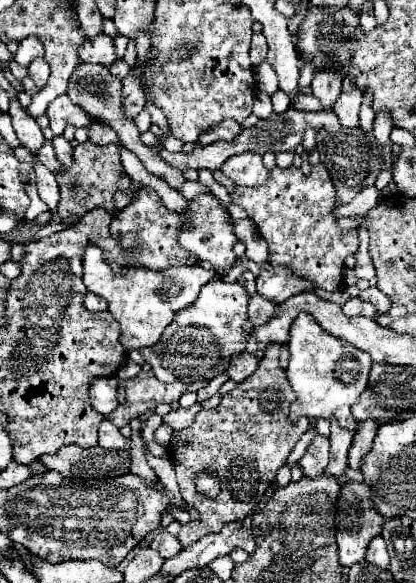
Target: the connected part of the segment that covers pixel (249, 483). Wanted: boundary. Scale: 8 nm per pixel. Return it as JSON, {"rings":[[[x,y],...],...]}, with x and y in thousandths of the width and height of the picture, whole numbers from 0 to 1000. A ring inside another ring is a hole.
{"rings":[[[675,595],[642,599],[613,643],[570,657],[570,664],[531,684],[522,702],[483,702],[450,739],[416,743],[401,774],[425,808],[435,849],[454,870],[483,880],[483,894],[454,894],[435,904],[425,925],[440,938],[478,928],[498,914],[526,914],[531,904],[555,894],[584,894],[651,835],[709,760],[743,736],[743,722],[700,726],[695,719],[695,695],[709,674],[671,626],[671,599]],[[488,804],[526,815],[531,846],[517,856],[488,856],[469,842],[469,811]]]}

